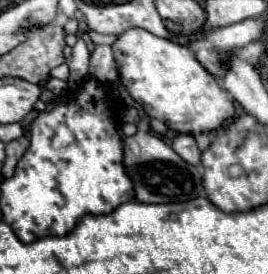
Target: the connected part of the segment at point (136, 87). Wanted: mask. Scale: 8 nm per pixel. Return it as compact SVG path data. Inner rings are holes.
M137 27L119 35L113 51L119 61L119 75L131 97L171 131L191 135L211 133L235 119L233 99L219 85L219 79L197 61L187 45L177 45Z

